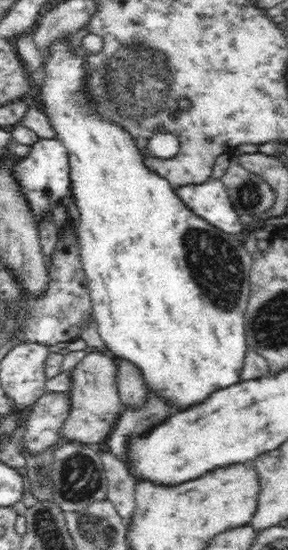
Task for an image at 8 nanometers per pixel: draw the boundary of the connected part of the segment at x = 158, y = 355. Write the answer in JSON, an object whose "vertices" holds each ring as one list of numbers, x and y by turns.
{"vertices":[[73,35,58,38,51,45,41,50,42,54,42,81,38,85,41,98,38,100,43,105,43,111,48,117,55,139,57,139,67,150,70,191,72,199,75,199,75,207,79,209,80,218,75,223,75,234,80,251,82,268,86,276,86,285,89,288,92,306,91,318,97,323,97,331,106,346,113,353,114,358,127,358,137,364,143,370,148,390,155,390,157,394,163,394,171,404,175,402,177,409,193,406,205,401,217,390,237,384,247,353,245,336,246,309,250,294,250,271,253,263,253,255,244,248,244,244,235,238,234,234,221,231,218,227,211,225,206,219,194,214,177,195,169,180,159,176,157,172,149,168,143,150,137,144,135,135,132,135,125,126,117,124,109,116,105,116,97,109,96,98,93,97,88,71,89,52,85,55,77,53,73,45]]}

